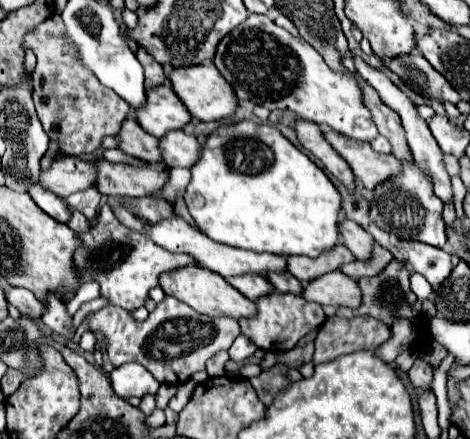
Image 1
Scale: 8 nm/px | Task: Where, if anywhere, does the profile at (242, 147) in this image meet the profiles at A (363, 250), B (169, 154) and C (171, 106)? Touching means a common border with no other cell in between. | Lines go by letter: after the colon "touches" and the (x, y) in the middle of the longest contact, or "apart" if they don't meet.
A: touches (338, 230)
B: touches (197, 154)
C: apart

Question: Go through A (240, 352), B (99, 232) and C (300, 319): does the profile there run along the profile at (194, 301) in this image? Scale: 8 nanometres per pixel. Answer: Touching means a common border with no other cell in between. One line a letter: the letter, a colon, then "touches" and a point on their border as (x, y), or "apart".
A: apart
B: touches (172, 270)
C: touches (250, 316)

